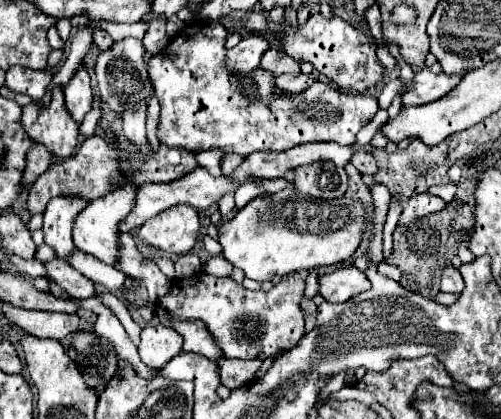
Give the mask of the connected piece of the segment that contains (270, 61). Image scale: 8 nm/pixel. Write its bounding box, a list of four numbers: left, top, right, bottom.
[260,49,300,75]

